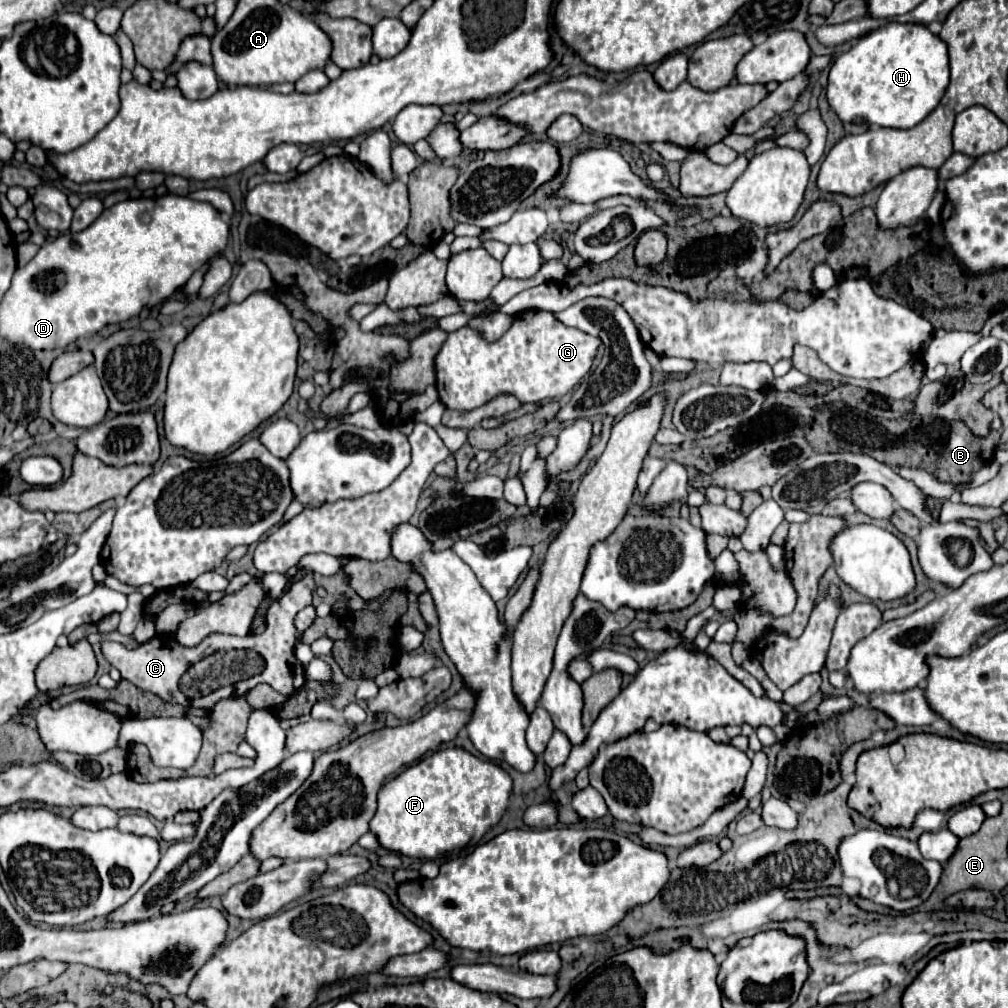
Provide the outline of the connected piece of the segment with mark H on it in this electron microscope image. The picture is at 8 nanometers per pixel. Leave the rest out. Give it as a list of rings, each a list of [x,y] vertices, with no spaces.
[[[887,23],[877,31],[857,39],[847,53],[841,53],[831,71],[827,85],[827,101],[841,121],[865,121],[869,125],[911,129],[921,123],[941,101],[949,85],[949,53],[939,35],[931,33],[921,23]]]

